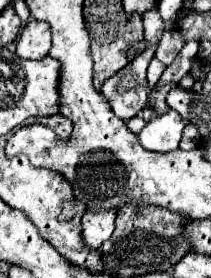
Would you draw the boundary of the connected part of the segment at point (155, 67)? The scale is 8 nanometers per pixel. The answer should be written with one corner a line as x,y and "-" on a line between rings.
156,58
150,62
150,66
148,66
148,84
150,86
154,86
156,82
158,82
158,78
162,76
162,72
164,72
164,64
160,64

